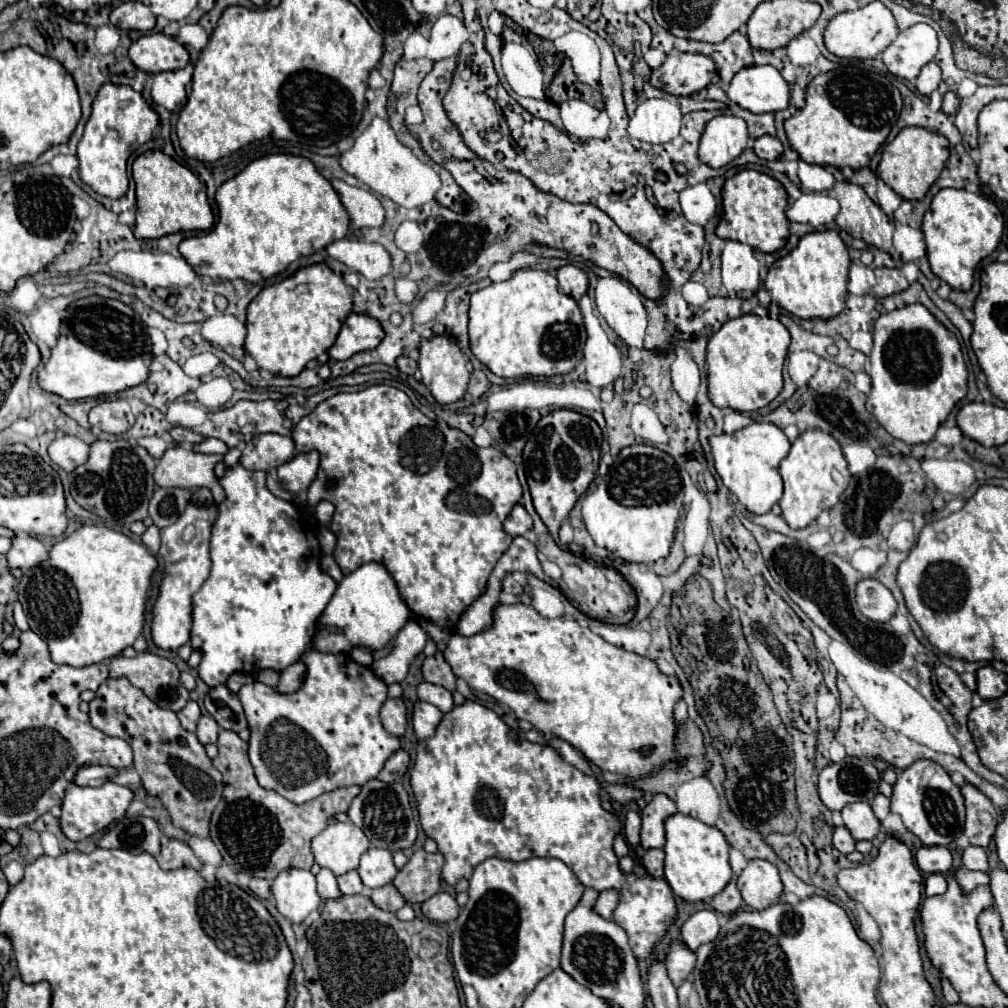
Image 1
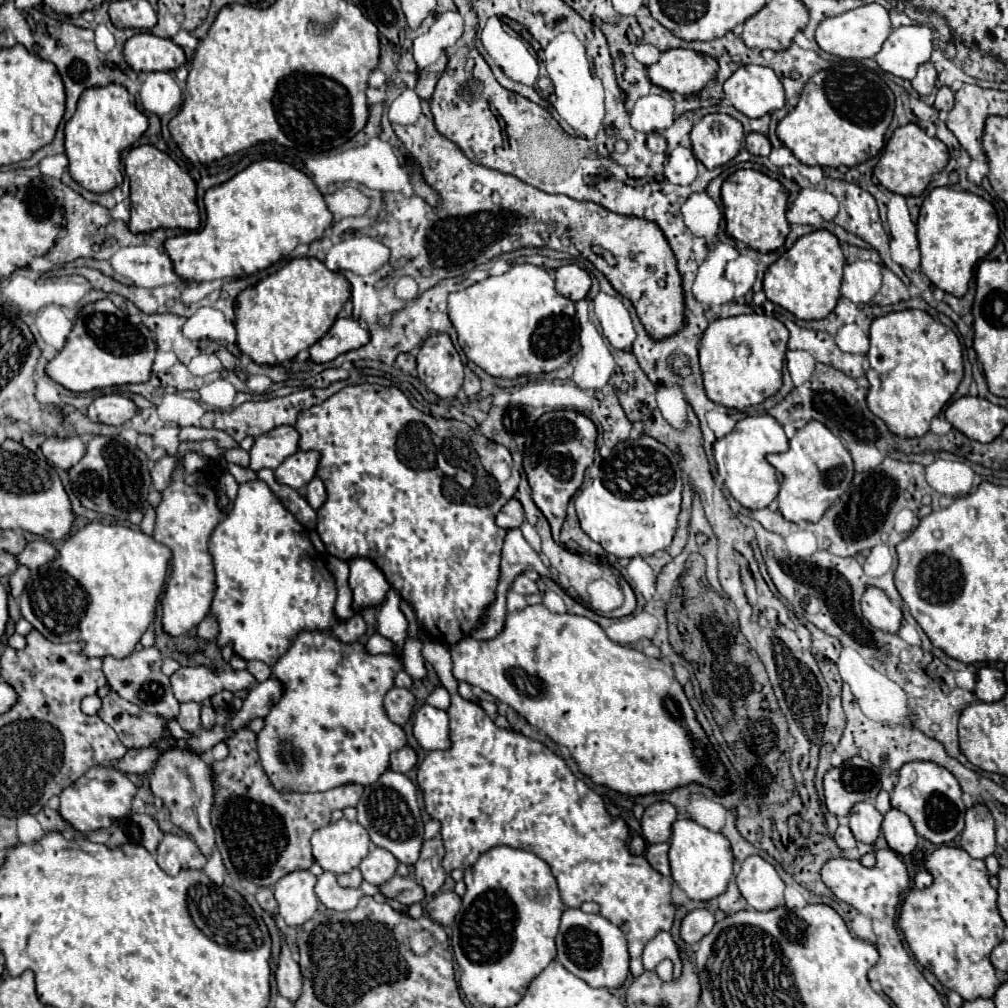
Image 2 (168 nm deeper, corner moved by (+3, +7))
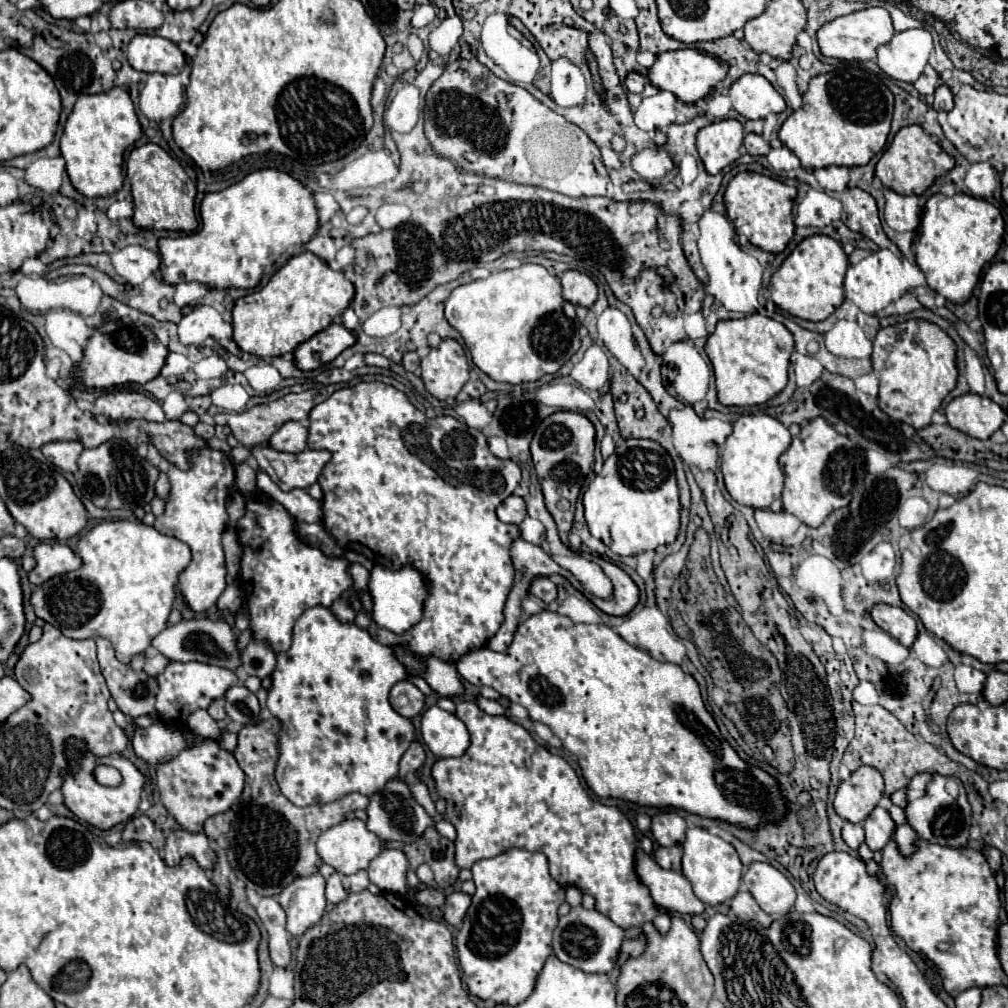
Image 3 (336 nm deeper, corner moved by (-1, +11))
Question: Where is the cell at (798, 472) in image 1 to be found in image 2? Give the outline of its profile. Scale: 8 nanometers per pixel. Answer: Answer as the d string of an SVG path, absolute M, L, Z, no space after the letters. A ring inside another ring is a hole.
M815 420L797 430L797 434L789 442L789 450L787 452L769 454L767 462L771 466L775 466L783 474L781 490L779 490L777 496L777 510L789 522L817 522L825 514L825 510L841 498L841 494L845 492L845 488L851 484L851 478L853 478L853 460L851 460L849 452L843 446L841 440L835 434L829 432L827 426L823 426L821 422L815 422Z

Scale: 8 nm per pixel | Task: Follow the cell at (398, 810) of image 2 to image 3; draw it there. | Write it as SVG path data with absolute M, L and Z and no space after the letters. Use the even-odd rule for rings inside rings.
M399 778L391 780L383 790L375 792L369 798L369 806L367 806L367 828L371 832L375 832L381 840L403 840L403 842L413 842L415 838L419 838L425 828L433 826L435 822L425 814L425 810L413 800L409 788L405 782L401 782Z

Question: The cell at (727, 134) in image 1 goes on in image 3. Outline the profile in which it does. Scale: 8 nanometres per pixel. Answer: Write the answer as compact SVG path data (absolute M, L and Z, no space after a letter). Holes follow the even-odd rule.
M737 120L713 122L699 130L697 150L709 174L719 174L741 156L743 126Z

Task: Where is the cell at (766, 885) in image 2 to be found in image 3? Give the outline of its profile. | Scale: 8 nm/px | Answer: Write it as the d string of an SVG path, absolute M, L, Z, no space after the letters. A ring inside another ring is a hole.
M753 862L743 874L743 884L761 906L761 910L773 918L785 916L795 904L797 894L793 884L767 862Z

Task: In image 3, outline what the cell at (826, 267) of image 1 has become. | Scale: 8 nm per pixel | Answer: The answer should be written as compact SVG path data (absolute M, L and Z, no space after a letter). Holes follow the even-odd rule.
M811 236L805 238L779 266L779 270L771 278L771 298L773 302L787 310L789 314L809 320L821 322L829 314L833 314L843 302L843 281L845 270L849 266L847 254L841 244L829 236Z

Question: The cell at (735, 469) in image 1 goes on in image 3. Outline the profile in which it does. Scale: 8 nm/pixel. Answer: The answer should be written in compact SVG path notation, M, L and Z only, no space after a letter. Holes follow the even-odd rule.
M767 414L739 416L733 424L731 436L721 446L721 472L731 498L743 506L769 508L783 492L783 472L777 460L789 444L791 434L779 420Z

